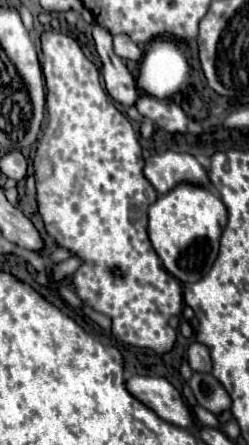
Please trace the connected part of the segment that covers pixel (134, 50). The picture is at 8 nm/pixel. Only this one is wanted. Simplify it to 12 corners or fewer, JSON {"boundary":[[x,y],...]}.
{"boundary":[[127,35],[113,37],[115,55],[139,61],[143,51]]}

